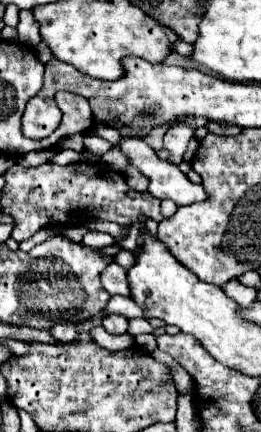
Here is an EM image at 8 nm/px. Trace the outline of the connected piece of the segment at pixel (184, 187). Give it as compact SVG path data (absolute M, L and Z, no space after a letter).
M122 138L118 148L128 158L128 164L138 168L148 178L148 192L160 200L170 198L178 206L206 200L206 192L200 184L192 184L178 166L160 160L154 150L140 138Z

